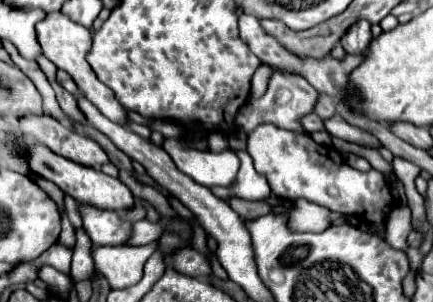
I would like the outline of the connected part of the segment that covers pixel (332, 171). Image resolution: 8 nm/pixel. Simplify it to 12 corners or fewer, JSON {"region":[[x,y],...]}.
{"region":[[249,132],[255,170],[279,198],[375,222],[395,200],[307,132]]}

